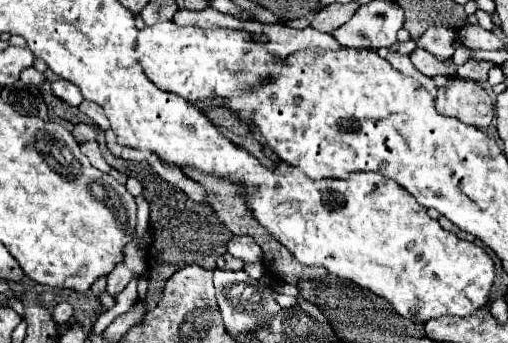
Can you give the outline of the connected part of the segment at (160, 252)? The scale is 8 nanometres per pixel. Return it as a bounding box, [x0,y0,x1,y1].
[124,163,232,309]

